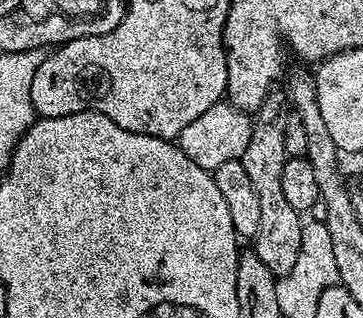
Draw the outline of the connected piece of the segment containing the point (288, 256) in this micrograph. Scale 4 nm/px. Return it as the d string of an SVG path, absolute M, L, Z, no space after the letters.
M272 90L268 98L253 113L252 138L248 142L248 150L242 155L244 170L248 170L248 179L256 190L256 199L260 201L260 230L253 237L252 251L272 270L272 274L281 277L292 270L299 257L303 217L292 206L288 206L288 198L284 198L284 189L280 182L280 173L284 170L287 155L284 150L284 124L288 113L288 97L285 91Z

